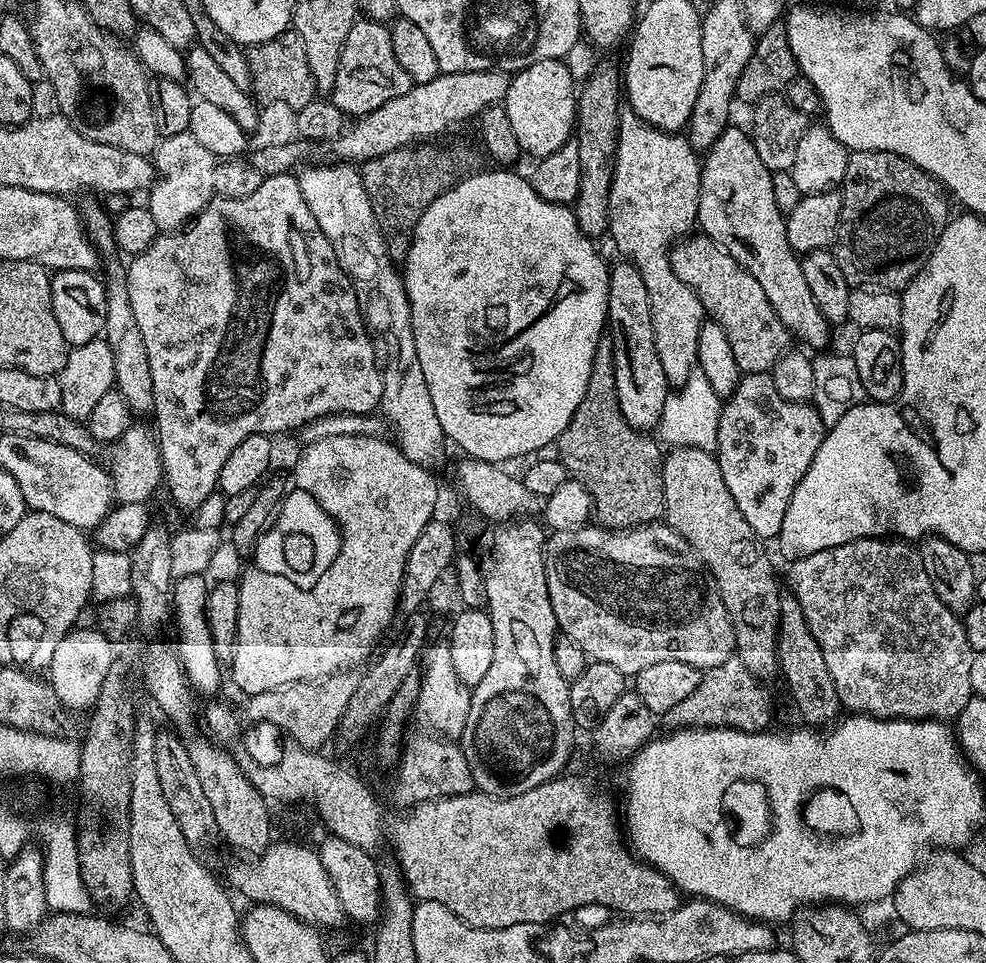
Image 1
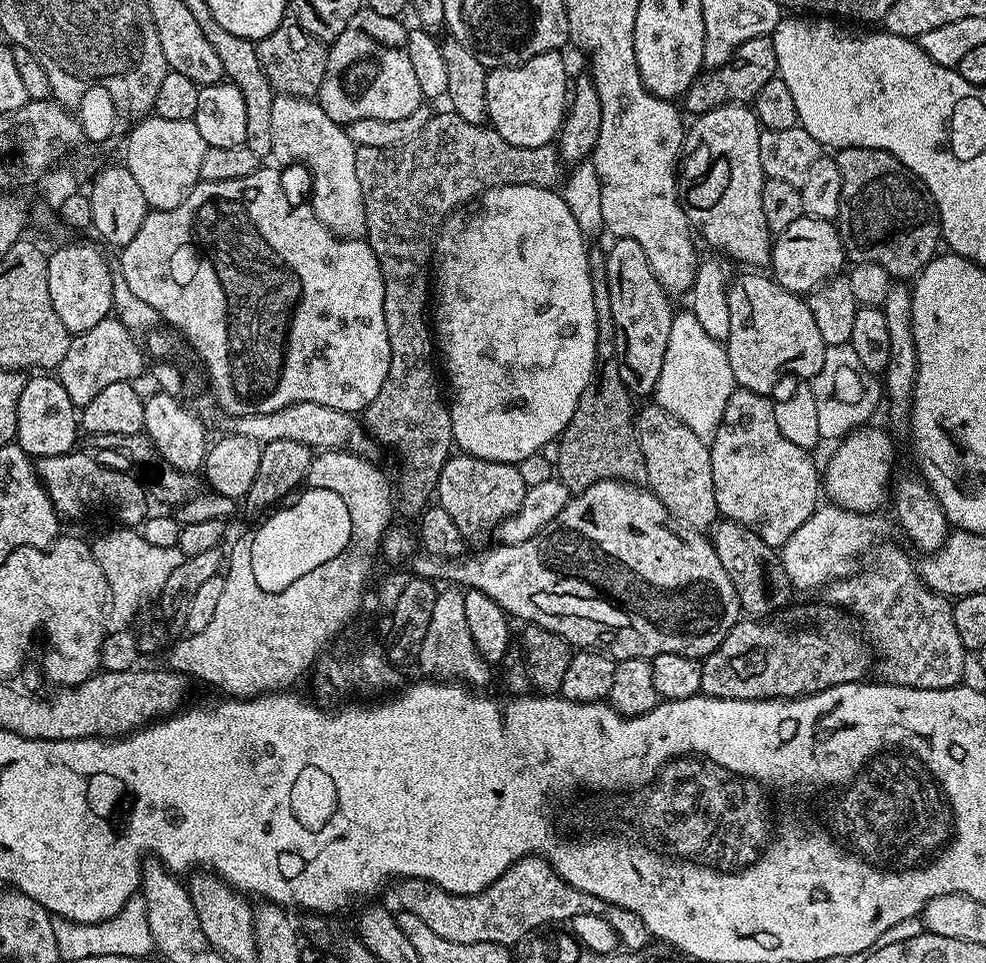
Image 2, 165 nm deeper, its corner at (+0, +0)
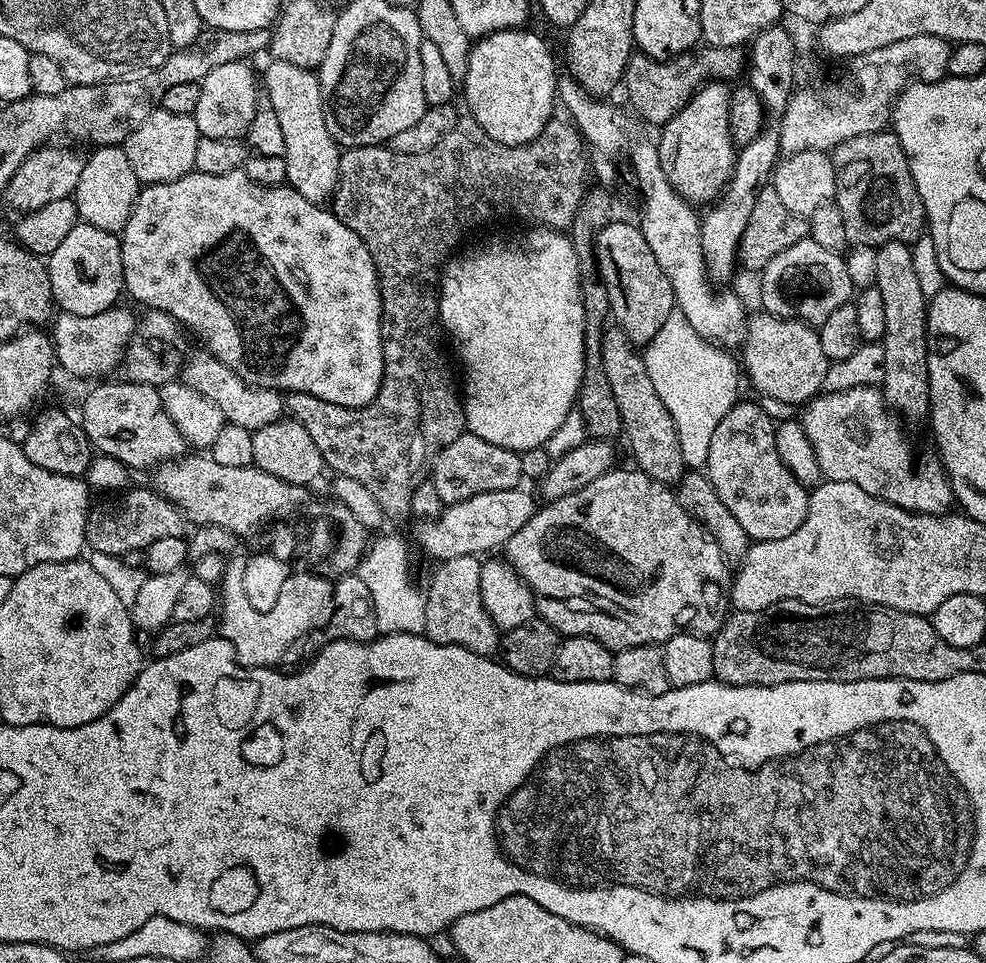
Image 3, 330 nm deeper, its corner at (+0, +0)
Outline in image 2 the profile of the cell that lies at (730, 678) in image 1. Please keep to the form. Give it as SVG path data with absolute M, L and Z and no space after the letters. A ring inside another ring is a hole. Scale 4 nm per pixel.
M831 602L825 604L796 604L785 606L773 613L770 618L741 618L736 625L722 638L719 646L709 656L703 657L700 669L702 670L701 693L706 696L713 696L719 700L794 700L798 696L813 696L822 690L830 690L834 686L843 684L855 684L863 681L868 672L868 667L873 667L874 656L870 651L870 645L865 637L861 621L852 615L851 611L845 610Z

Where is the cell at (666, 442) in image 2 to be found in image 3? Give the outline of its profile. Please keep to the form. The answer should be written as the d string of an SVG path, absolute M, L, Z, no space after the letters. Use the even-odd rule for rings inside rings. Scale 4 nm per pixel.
M619 326L605 327L604 344L600 349L602 370L606 370L610 390L614 390L614 402L618 402L622 432L625 437L628 435L628 444L632 447L633 458L636 459L635 467L658 482L675 485L686 471L682 446L678 430L674 426L674 418L670 418L670 410L662 406L662 398L658 398L654 382L650 382L643 355L637 351L623 328Z

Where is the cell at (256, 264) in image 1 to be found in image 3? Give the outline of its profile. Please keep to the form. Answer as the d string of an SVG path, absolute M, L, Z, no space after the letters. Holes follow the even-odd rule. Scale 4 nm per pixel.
M193 170L174 182L158 182L157 184L143 185L136 199L134 210L130 214L123 232L119 233L119 238L120 249L122 250L124 292L127 295L132 295L138 303L144 304L143 307L145 309L157 308L158 310L162 310L166 314L173 316L178 323L184 325L189 333L195 334L197 332L208 343L207 351L220 359L226 366L230 366L230 370L234 370L234 374L238 374L238 378L242 378L246 383L253 384L255 388L274 388L284 394L289 392L314 394L314 398L322 398L326 402L337 404L340 408L361 408L369 404L378 394L380 383L384 377L384 355L382 354L384 343L382 342L382 334L380 333L380 279L376 277L374 258L370 258L370 250L362 242L362 238L358 234L354 234L354 230L350 230L350 226L343 224L327 207L311 204L309 200L302 198L302 194L295 192L291 186L255 184L242 170L231 172L230 174L202 174Z

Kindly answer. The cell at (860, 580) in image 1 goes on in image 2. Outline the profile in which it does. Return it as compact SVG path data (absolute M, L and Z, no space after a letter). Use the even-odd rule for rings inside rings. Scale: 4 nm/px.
M879 548L871 553L873 568L861 567L855 574L831 585L831 603L850 610L852 615L862 622L871 651L878 657L879 679L883 683L910 686L918 690L946 690L957 687L963 681L960 679L964 676L966 650L962 646L962 638L958 638L958 630L954 627L954 614L949 597L939 596L926 587L914 560L912 564L911 558L902 549Z

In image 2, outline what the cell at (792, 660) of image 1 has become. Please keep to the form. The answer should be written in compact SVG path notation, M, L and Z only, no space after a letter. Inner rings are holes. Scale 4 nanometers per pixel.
M721 519L711 529L710 539L718 554L718 562L722 562L722 570L730 574L730 582L734 582L734 590L740 599L741 609L748 614L771 614L789 603L788 596L780 592L780 588L768 577L768 567L774 564L774 552L746 526L733 520Z

